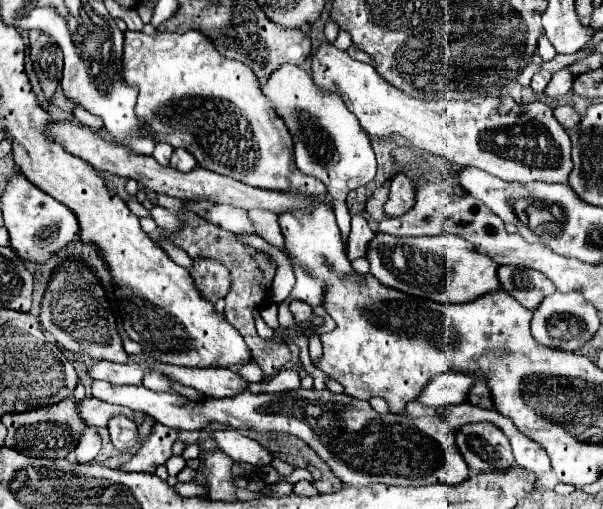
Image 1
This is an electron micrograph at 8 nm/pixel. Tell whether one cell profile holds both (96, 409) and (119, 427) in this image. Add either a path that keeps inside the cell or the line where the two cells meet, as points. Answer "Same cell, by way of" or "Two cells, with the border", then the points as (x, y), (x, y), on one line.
Two cells, with the border (107, 427), (108, 422), (115, 415), (124, 415), (128, 418), (136, 420)

